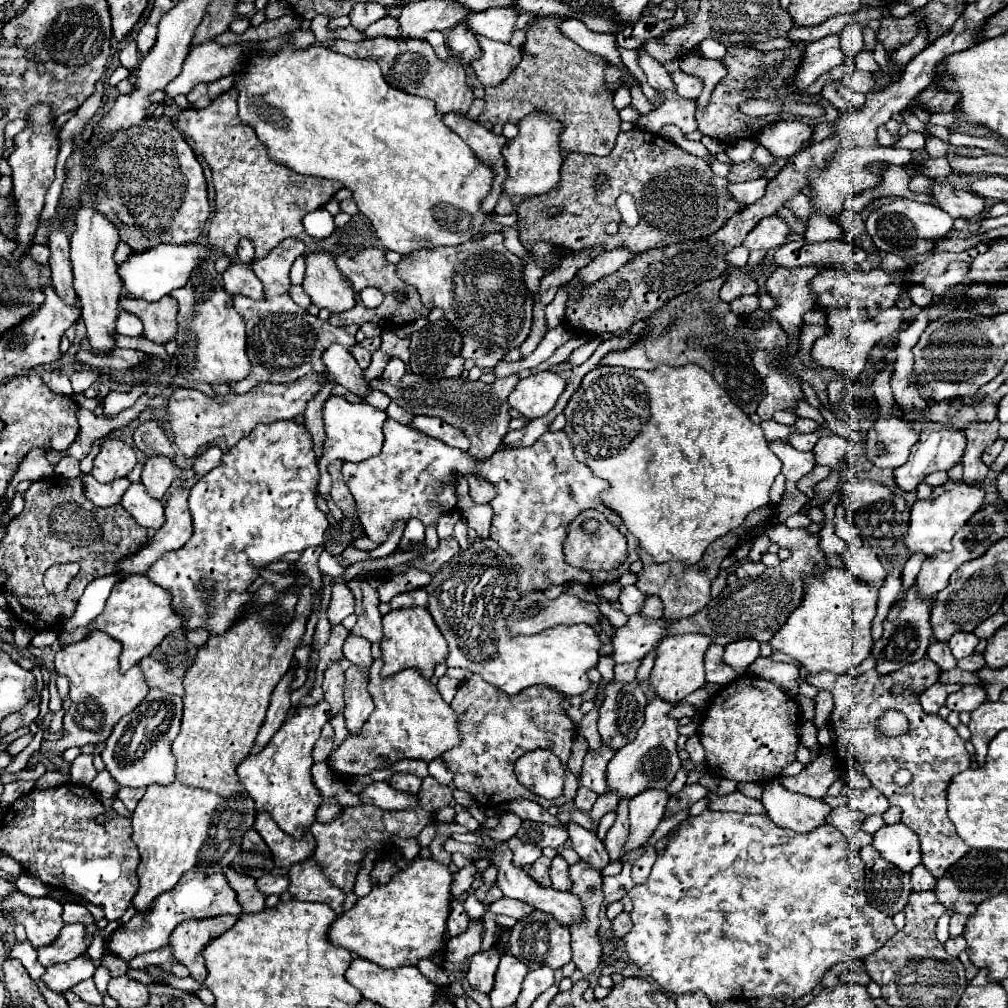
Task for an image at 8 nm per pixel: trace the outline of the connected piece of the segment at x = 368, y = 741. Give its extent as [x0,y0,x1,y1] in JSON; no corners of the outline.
[328,659,458,775]

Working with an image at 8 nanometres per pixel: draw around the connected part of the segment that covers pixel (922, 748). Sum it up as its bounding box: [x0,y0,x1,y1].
[806,659,970,877]

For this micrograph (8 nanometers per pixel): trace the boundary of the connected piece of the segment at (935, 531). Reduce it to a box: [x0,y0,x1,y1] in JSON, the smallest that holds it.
[904,479,986,555]

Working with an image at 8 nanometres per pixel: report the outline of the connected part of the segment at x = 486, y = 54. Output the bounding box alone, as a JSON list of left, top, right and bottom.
[470,35,522,87]

